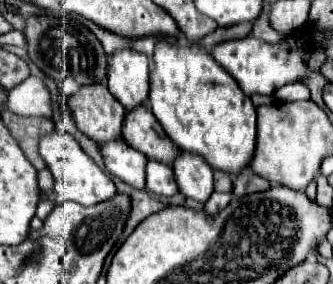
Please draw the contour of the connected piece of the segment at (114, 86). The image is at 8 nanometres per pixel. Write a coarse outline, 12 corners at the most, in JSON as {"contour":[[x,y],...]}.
{"contour":[[134,50],[108,62],[108,90],[126,110],[150,90],[148,58]]}

